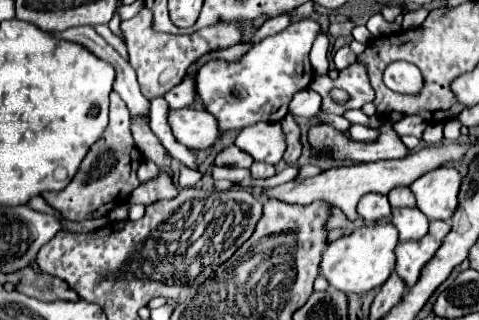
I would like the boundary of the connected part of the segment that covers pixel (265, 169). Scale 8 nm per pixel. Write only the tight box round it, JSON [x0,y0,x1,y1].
[250,162,274,178]

